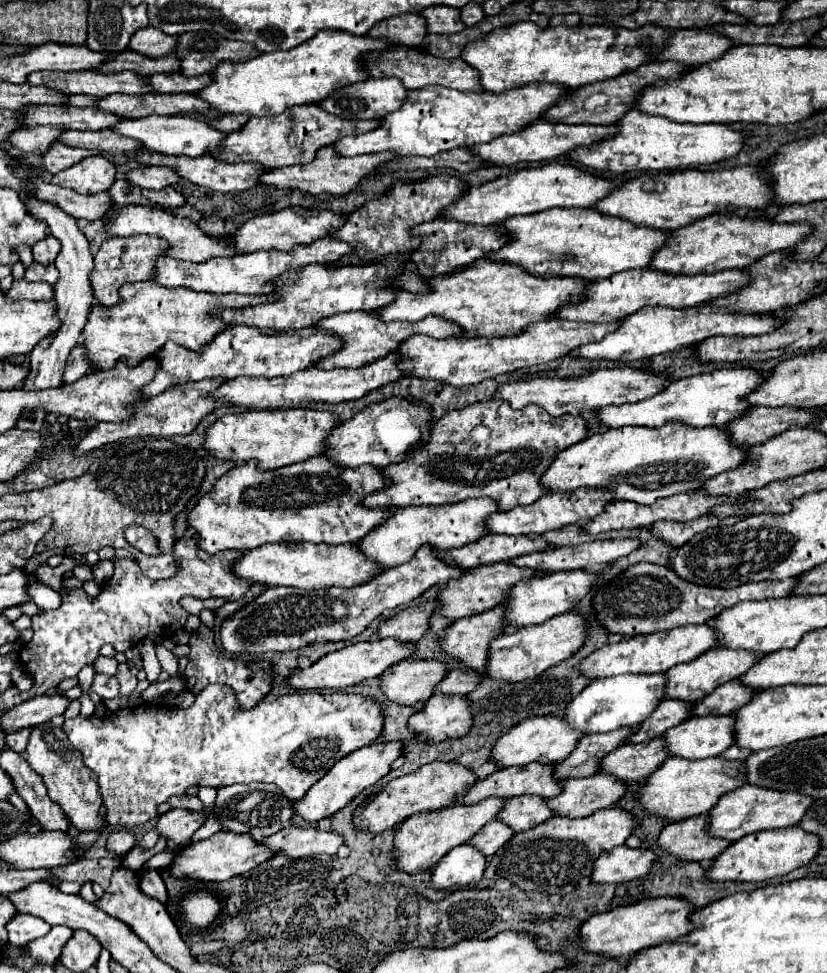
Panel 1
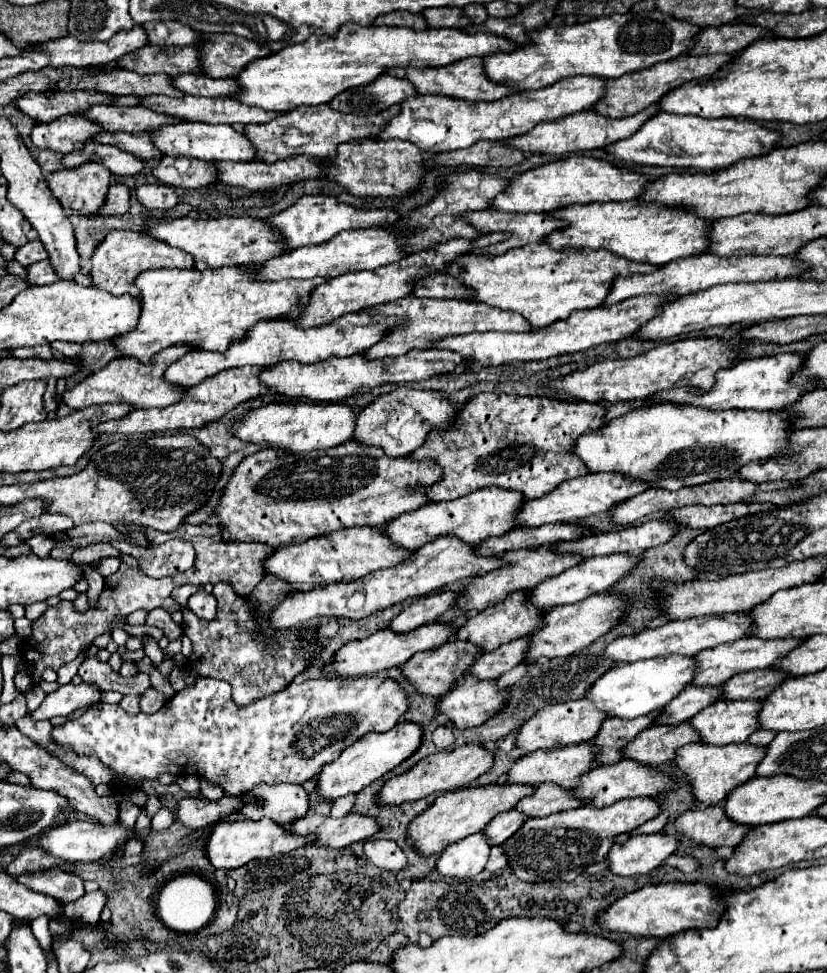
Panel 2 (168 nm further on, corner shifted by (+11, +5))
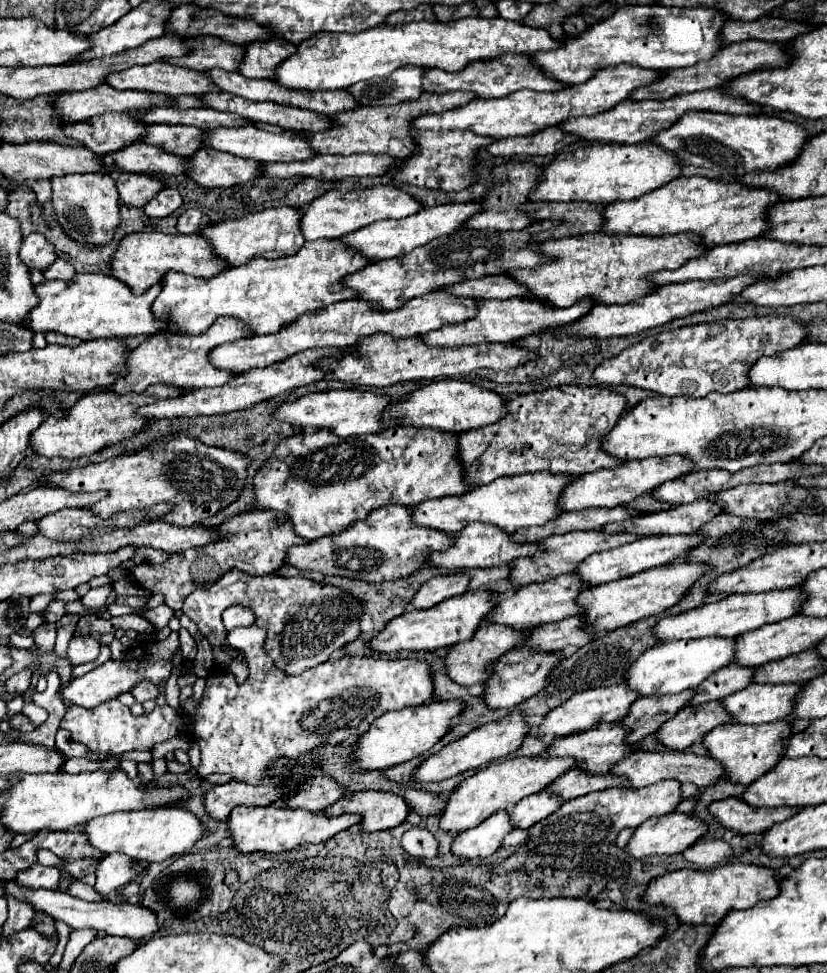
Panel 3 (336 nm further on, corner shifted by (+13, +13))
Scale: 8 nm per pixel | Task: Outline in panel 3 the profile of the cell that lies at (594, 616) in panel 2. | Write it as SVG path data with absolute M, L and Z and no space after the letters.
M679 561L679 563L641 571L639 575L631 575L631 577L623 577L611 583L589 587L579 595L579 603L585 607L587 629L591 629L593 633L605 633L605 631L635 623L639 619L663 613L675 603L679 603L685 597L685 593L693 587L693 583L709 571L711 567L707 563Z

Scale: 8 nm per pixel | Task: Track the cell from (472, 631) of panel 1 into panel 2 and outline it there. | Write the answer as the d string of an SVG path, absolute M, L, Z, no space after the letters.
M527 591L509 593L501 603L497 603L497 605L485 609L485 611L479 611L477 615L469 617L463 627L457 629L455 637L461 639L461 641L473 643L481 653L491 653L493 649L497 649L503 643L509 643L509 641L519 639L519 637L527 637L529 633L533 633L541 625L543 611L529 605L525 601L525 595L527 595Z

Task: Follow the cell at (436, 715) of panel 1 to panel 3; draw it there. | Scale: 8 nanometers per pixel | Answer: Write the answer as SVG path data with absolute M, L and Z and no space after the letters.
M513 649L511 653L503 655L499 663L495 665L495 673L491 679L487 679L485 689L485 701L489 707L515 707L521 701L537 695L541 689L547 687L549 673L559 665L561 657L553 651L537 651L537 649Z

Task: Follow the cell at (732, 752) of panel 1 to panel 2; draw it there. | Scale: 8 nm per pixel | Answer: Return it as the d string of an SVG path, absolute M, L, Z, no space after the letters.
M758 730L750 735L746 742L757 746L766 746L773 740L775 735L774 731Z

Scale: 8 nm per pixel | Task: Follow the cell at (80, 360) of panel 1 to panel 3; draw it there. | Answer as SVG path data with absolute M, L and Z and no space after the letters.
M47 333L45 339L47 339L47 343L51 343L51 345L79 345L77 339L65 337L65 335L59 335L59 333Z

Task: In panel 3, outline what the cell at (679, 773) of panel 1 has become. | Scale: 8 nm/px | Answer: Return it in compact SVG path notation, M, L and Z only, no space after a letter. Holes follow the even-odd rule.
M773 721L761 725L741 725L741 723L727 723L723 727L715 727L711 733L703 737L703 745L709 749L709 755L723 763L725 779L733 783L751 785L755 779L771 771L781 757L785 755L787 739L793 735L793 727L789 721ZM785 739L785 743L783 743Z

